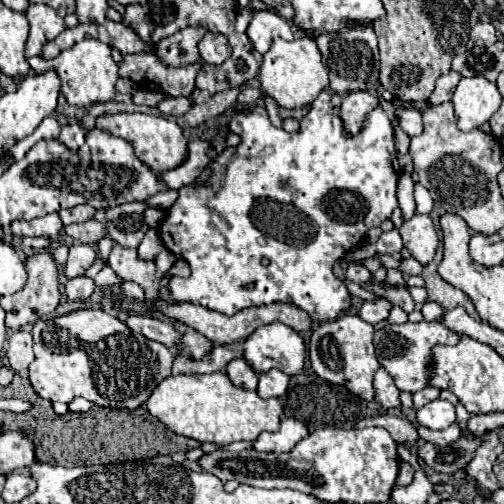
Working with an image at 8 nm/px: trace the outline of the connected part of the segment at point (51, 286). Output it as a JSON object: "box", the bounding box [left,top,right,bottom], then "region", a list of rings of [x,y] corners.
{"box":[1,250,61,330],"region":[[[47,250],[31,256],[25,262],[25,268],[27,268],[29,278],[27,278],[27,284],[23,286],[23,290],[15,292],[13,296],[3,296],[1,298],[1,308],[7,312],[5,326],[11,328],[11,330],[19,330],[25,324],[35,324],[39,318],[51,314],[57,308],[59,298],[61,298],[61,292],[59,292],[59,272],[57,272],[53,256]]]}

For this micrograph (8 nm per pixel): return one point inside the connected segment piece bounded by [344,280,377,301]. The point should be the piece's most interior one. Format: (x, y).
(355, 289)

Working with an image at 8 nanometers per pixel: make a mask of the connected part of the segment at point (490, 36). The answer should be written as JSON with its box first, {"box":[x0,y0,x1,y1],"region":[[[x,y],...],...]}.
{"box":[471,22,497,46],"region":[[[477,22],[473,28],[471,28],[471,40],[477,44],[477,46],[489,46],[493,42],[497,42],[497,36],[495,36],[495,28],[487,22]]]}

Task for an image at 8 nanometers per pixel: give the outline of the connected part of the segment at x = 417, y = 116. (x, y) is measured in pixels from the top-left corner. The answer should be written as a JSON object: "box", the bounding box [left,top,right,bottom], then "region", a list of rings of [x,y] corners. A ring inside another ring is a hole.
{"box":[397,108,423,136],"region":[[[403,108],[403,110],[399,110],[397,116],[399,116],[399,126],[401,126],[401,130],[405,134],[417,136],[417,134],[423,132],[423,120],[421,120],[421,112],[419,110]]]}

